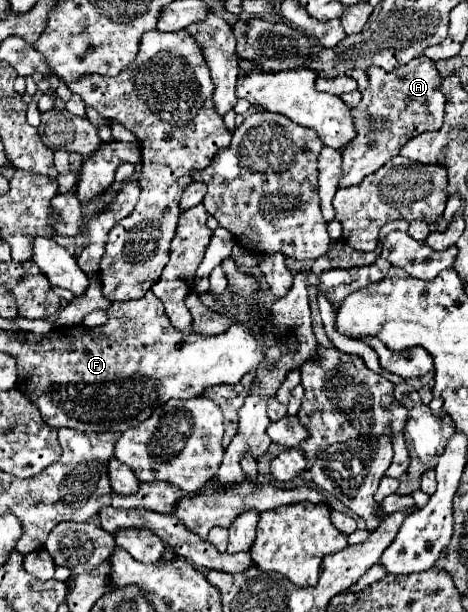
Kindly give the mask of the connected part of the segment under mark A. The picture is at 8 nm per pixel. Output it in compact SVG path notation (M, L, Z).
M417 57L401 69L385 73L383 69L367 69L369 87L361 91L361 101L351 109L355 119L357 137L345 145L343 155L343 177L339 187L361 183L367 175L385 165L395 157L401 147L415 135L425 131L437 131L443 125L445 97L441 93L441 75L435 63L427 57Z

